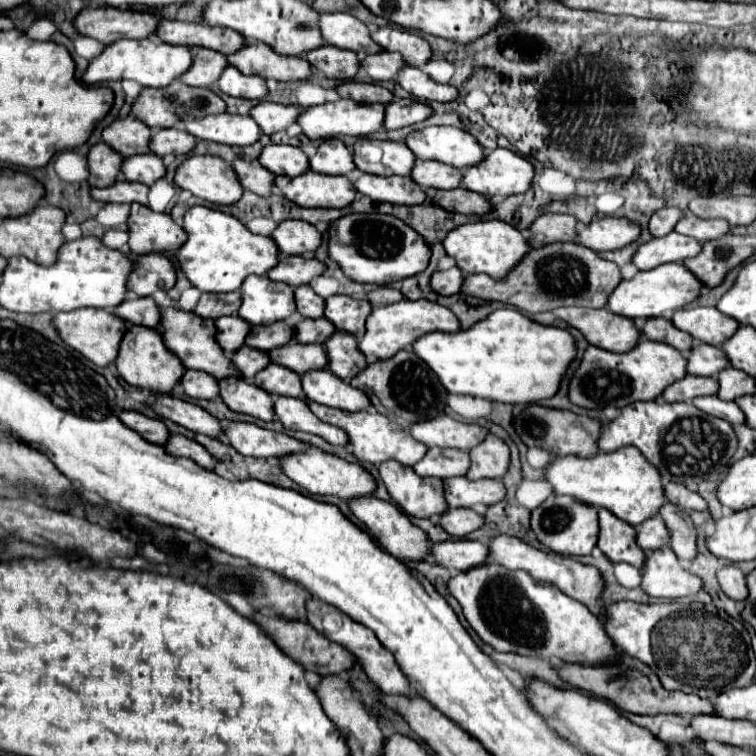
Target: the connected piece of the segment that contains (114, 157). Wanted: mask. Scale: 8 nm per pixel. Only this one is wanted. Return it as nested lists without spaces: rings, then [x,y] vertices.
[[[97,143],[91,147],[87,161],[89,161],[89,185],[91,187],[109,187],[117,181],[119,173],[121,173],[121,163],[123,163],[123,155],[119,155],[117,151],[113,151],[107,143]]]

